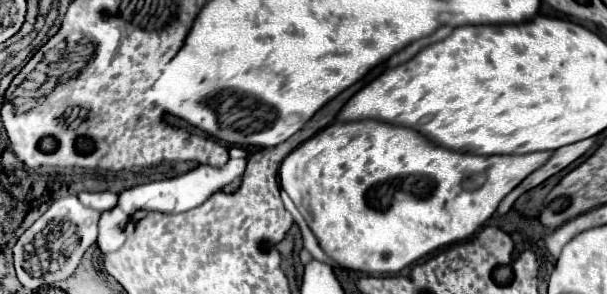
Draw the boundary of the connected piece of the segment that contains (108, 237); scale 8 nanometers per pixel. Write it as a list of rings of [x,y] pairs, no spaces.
[[[114,207],[102,213],[98,223],[98,247],[102,253],[118,251],[124,245],[126,221],[128,221],[128,215],[120,207]]]

